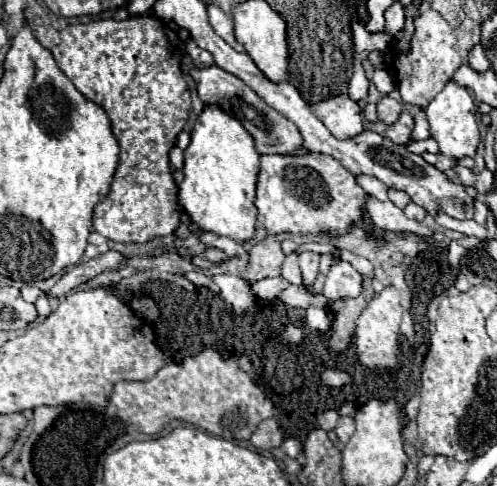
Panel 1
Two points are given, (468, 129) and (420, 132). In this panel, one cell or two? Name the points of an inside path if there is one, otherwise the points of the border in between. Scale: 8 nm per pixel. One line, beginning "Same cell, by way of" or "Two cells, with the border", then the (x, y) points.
Two cells, with the border (424, 109), (425, 116), (427, 117), (428, 123), (430, 124), (431, 136)

